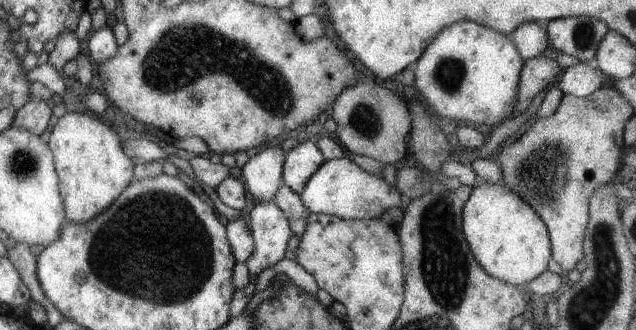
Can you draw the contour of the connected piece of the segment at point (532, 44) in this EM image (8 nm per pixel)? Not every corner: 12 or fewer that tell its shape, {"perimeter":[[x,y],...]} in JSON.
{"perimeter":[[527,21],[509,34],[523,60],[550,50],[544,26]]}

